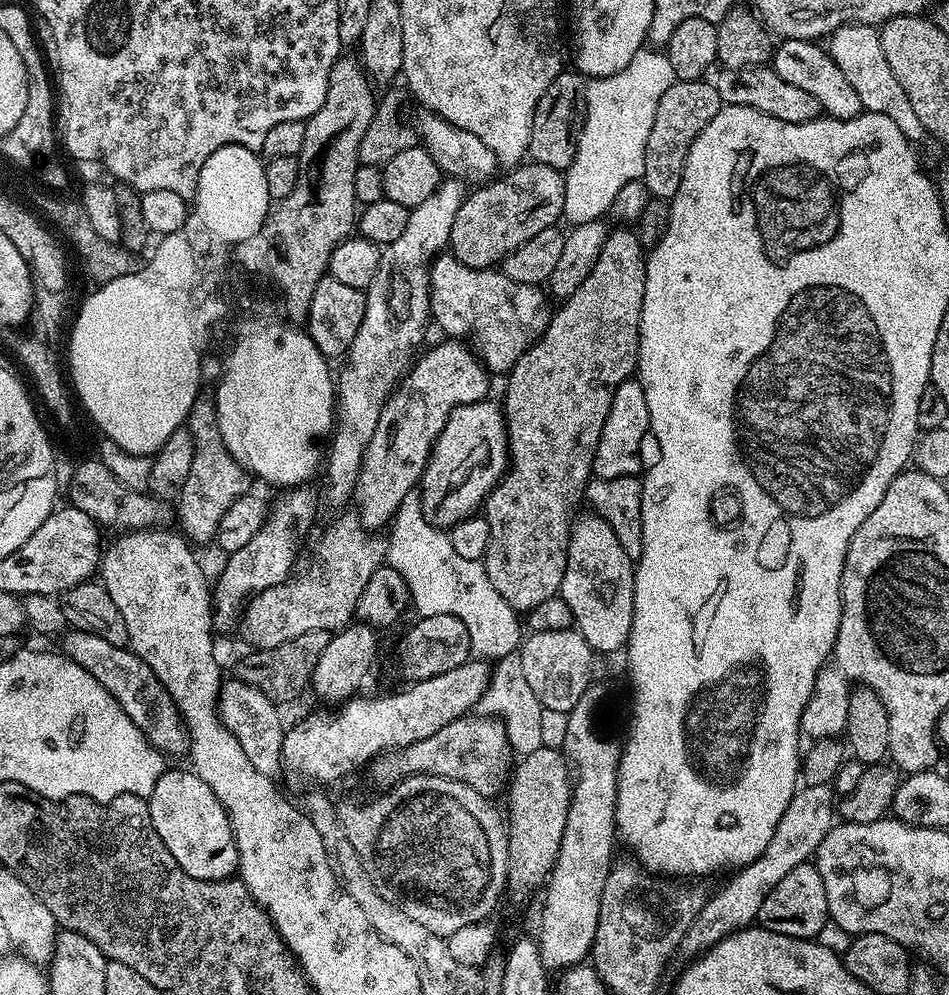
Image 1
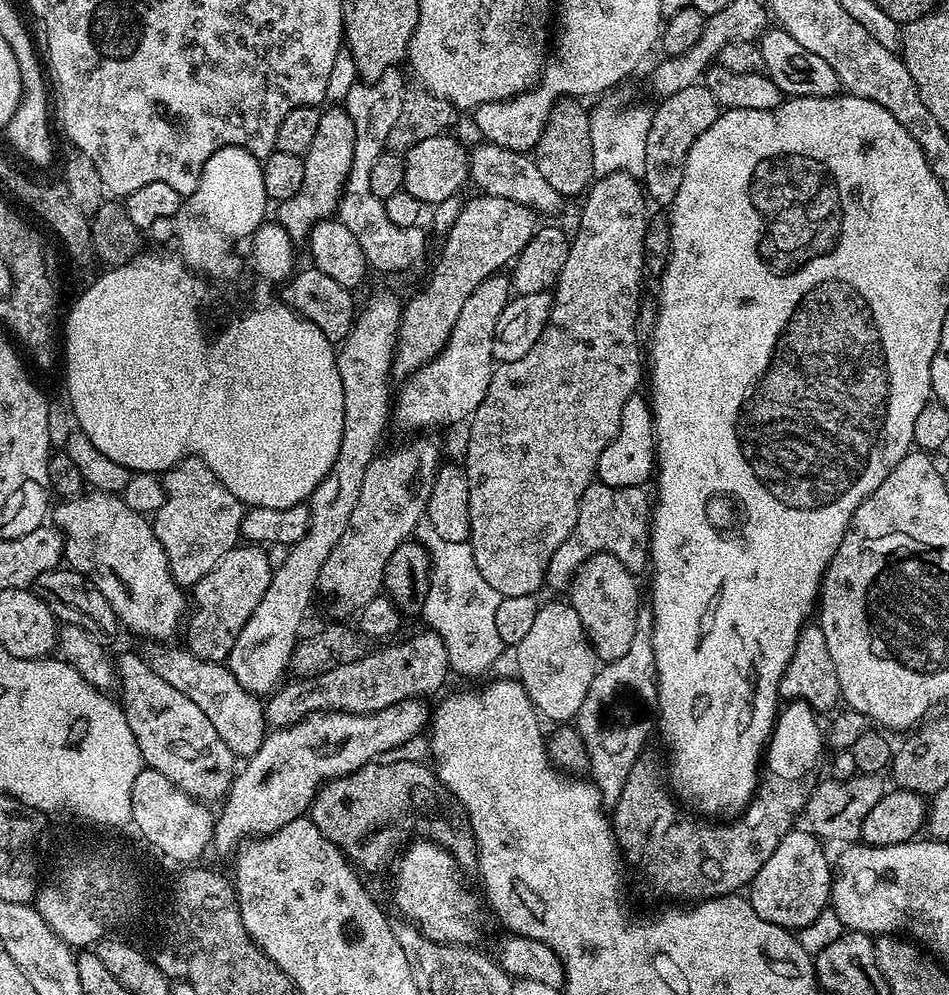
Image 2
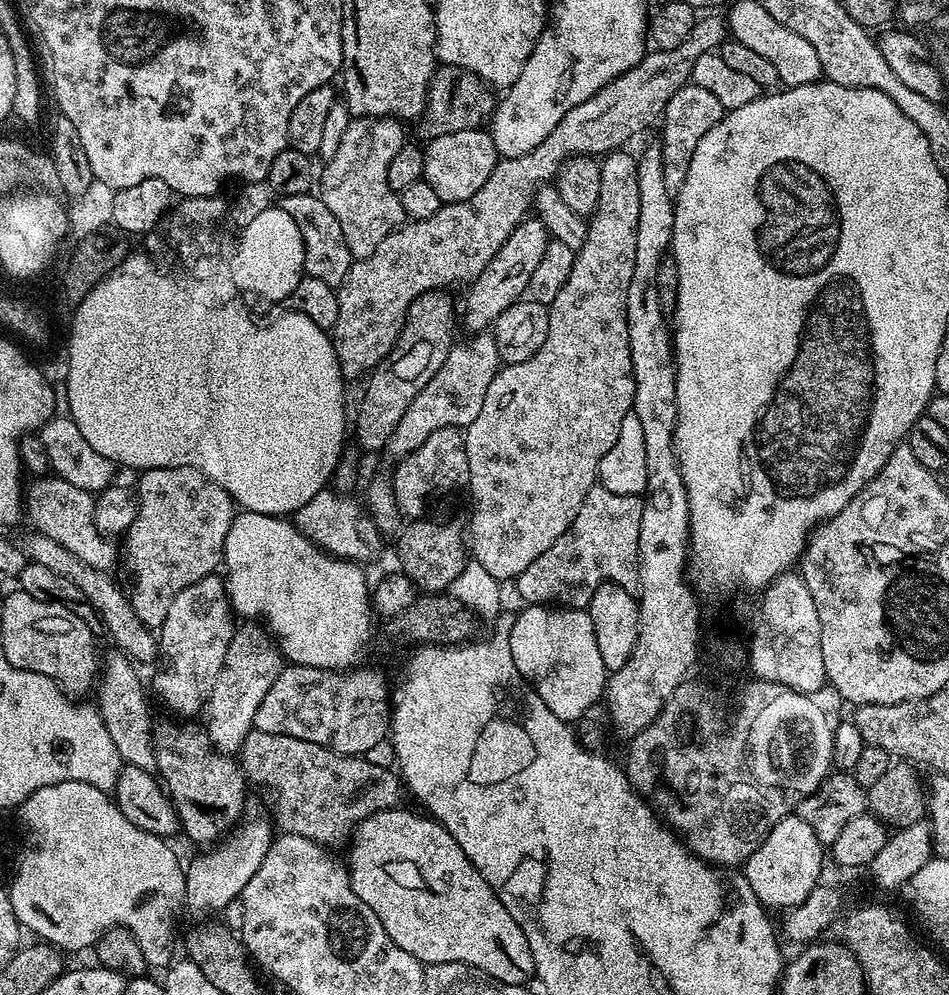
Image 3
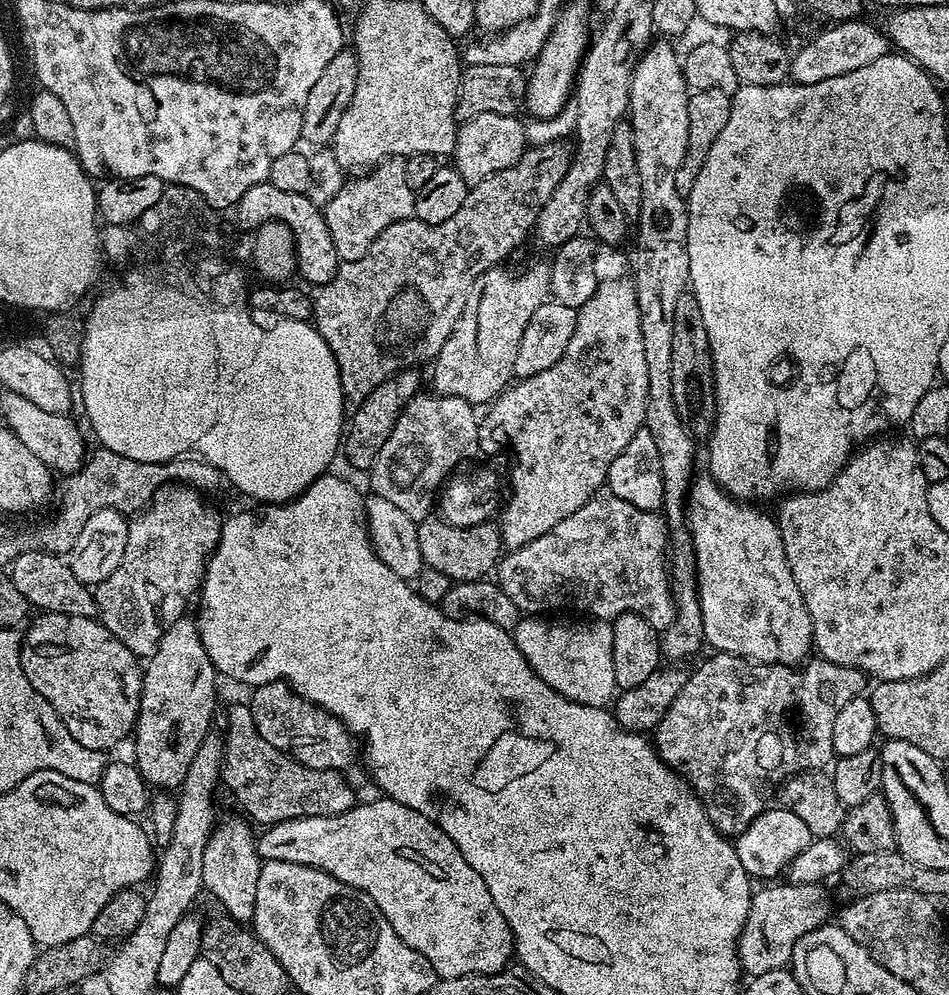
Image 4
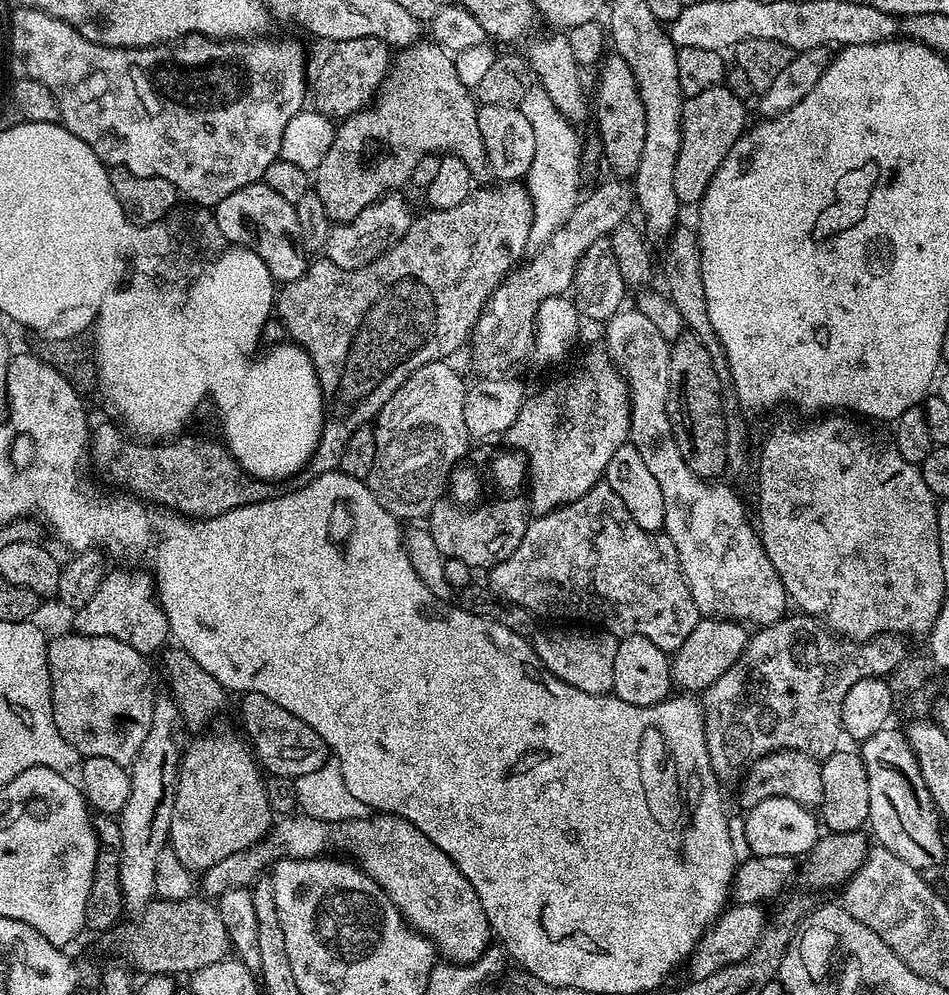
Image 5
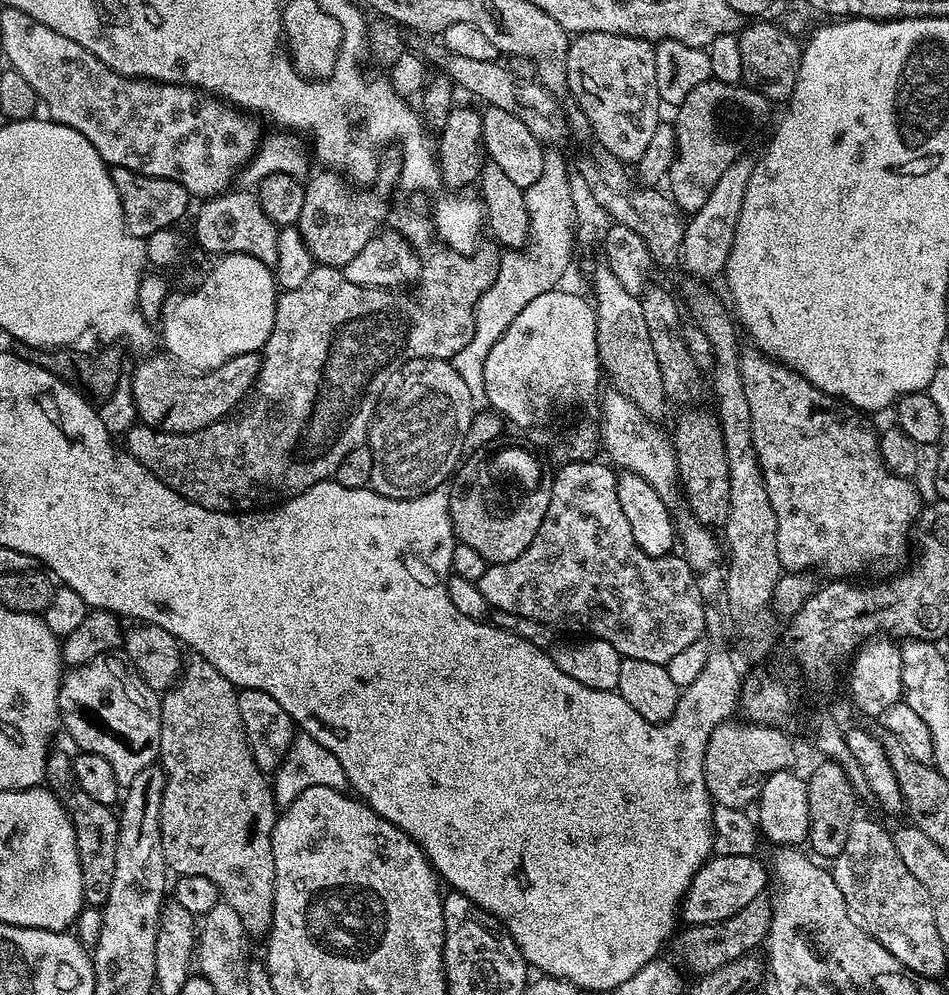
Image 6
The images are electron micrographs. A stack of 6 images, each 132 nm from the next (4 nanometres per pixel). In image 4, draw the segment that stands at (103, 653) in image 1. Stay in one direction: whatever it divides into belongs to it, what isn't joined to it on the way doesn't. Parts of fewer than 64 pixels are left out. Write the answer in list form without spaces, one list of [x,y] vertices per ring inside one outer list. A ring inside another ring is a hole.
[[[232,816],[229,820],[221,819],[213,827],[210,838],[206,842],[206,850],[202,854],[203,891],[209,892],[224,907],[221,909],[233,920],[251,922],[254,918],[258,874],[262,861],[260,851],[256,848],[258,836],[253,825],[247,819],[237,816]]]

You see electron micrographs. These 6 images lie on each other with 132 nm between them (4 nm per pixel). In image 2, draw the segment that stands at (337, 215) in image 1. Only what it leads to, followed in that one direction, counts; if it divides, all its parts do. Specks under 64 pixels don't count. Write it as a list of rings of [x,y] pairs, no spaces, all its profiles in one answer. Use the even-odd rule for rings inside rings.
[[[340,106],[325,107],[320,114],[314,142],[310,142],[310,150],[303,155],[306,175],[302,181],[302,190],[298,190],[294,198],[279,201],[277,208],[280,209],[274,216],[275,223],[283,228],[289,240],[307,241],[316,225],[337,215],[340,199],[344,193],[344,184],[348,180],[354,162],[355,142],[354,122],[347,111]]]

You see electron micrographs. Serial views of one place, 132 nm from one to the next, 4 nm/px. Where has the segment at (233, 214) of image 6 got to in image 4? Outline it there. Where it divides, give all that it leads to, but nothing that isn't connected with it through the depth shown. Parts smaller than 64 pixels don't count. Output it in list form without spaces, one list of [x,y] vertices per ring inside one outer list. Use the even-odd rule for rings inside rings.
[[[267,182],[250,186],[250,190],[246,190],[246,194],[242,194],[242,198],[236,203],[234,215],[237,222],[249,230],[261,228],[271,220],[286,225],[296,243],[296,271],[299,279],[305,280],[305,285],[319,286],[334,278],[342,261],[334,250],[334,242],[330,239],[330,230],[326,226],[321,205],[310,202],[307,194],[289,194],[286,190],[278,190],[278,186]]]

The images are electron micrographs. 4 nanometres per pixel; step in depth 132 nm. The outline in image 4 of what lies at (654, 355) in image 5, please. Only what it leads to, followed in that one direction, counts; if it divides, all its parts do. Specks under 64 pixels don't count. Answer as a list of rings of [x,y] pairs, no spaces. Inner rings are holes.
[[[707,474],[697,475],[688,490],[686,531],[696,559],[696,597],[700,603],[704,639],[712,650],[729,652],[754,664],[796,666],[814,648],[810,614],[798,590],[798,582],[794,582],[794,574],[790,574],[786,550],[780,541],[780,525],[771,515],[748,504],[751,503],[729,496]]]

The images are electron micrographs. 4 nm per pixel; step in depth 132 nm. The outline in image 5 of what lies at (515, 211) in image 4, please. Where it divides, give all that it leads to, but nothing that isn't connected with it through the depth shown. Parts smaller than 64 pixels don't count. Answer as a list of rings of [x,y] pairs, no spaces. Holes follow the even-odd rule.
[[[500,182],[495,186],[497,188],[477,187],[468,195],[466,202],[462,202],[462,206],[454,206],[450,210],[428,210],[425,211],[425,216],[417,215],[412,221],[410,230],[406,230],[406,234],[401,240],[396,241],[391,248],[380,253],[376,259],[364,265],[363,268],[346,270],[334,266],[334,262],[330,262],[326,258],[316,258],[309,263],[308,269],[302,274],[302,278],[283,285],[279,289],[278,299],[274,304],[275,315],[280,323],[284,325],[287,339],[293,344],[300,345],[304,349],[304,353],[312,359],[312,365],[320,379],[320,389],[324,395],[326,405],[324,429],[320,432],[320,441],[316,447],[316,452],[308,459],[306,472],[309,477],[321,476],[339,469],[342,454],[346,451],[346,442],[350,442],[350,434],[354,434],[354,430],[371,425],[375,421],[376,415],[382,410],[382,406],[386,406],[386,402],[390,402],[392,395],[399,390],[402,382],[406,382],[406,378],[414,370],[418,370],[435,360],[447,361],[452,358],[448,356],[454,355],[460,347],[463,349],[469,343],[473,328],[487,306],[492,292],[502,283],[505,276],[521,263],[522,257],[520,258],[520,255],[523,254],[525,249],[528,250],[530,246],[528,239],[530,238],[530,226],[534,218],[532,199],[523,183]]]

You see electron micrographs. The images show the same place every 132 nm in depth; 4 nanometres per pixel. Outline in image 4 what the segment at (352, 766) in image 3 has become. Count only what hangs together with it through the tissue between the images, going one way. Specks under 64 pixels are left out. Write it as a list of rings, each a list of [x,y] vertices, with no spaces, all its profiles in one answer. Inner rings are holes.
[[[247,703],[229,706],[224,728],[222,784],[232,791],[233,798],[244,807],[243,815],[253,825],[267,826],[307,816],[333,816],[350,810],[357,803],[358,797],[339,771],[307,768],[287,752],[270,746],[270,742],[258,734]]]

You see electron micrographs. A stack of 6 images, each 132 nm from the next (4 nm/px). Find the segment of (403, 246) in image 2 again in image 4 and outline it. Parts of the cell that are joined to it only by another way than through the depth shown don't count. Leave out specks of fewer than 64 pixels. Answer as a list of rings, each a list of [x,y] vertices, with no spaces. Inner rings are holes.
[[[400,158],[384,160],[371,170],[349,179],[342,190],[338,190],[338,194],[334,194],[334,198],[323,205],[330,239],[334,242],[334,250],[340,255],[341,261],[362,258],[366,250],[370,250],[374,238],[378,238],[386,226],[413,219],[416,193],[410,190],[410,186],[406,186],[404,166],[405,161]]]

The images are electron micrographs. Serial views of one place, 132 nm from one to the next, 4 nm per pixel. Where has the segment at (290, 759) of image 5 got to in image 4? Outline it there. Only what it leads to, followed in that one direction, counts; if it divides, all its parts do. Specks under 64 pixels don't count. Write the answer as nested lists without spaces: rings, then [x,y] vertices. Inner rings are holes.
[[[275,680],[269,684],[258,684],[251,689],[252,700],[247,701],[248,709],[252,715],[254,726],[270,746],[274,746],[279,752],[287,752],[298,762],[302,762],[307,768],[314,770],[345,770],[358,760],[358,744],[354,739],[353,733],[345,728],[344,723],[336,716],[331,716],[322,708],[317,708],[315,704],[308,700],[303,700],[290,685],[282,680]]]

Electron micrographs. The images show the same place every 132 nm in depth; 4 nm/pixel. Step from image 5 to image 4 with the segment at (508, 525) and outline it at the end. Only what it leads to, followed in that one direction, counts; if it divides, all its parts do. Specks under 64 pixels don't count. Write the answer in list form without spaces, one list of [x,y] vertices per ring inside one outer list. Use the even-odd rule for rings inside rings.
[[[429,518],[419,521],[416,528],[423,567],[438,570],[438,574],[446,574],[446,578],[454,582],[483,580],[501,559],[502,541],[500,529],[495,523],[487,522],[463,528],[448,525],[441,518]]]

